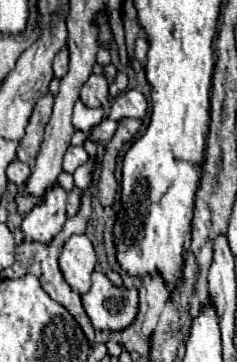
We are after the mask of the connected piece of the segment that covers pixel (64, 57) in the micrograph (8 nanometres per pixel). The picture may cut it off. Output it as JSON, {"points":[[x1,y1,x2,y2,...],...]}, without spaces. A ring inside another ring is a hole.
{"points":[[63,46,57,52,55,60,53,60,53,74,55,74,55,78,63,78,67,74,67,66,69,66,69,50,67,50,67,46]]}

